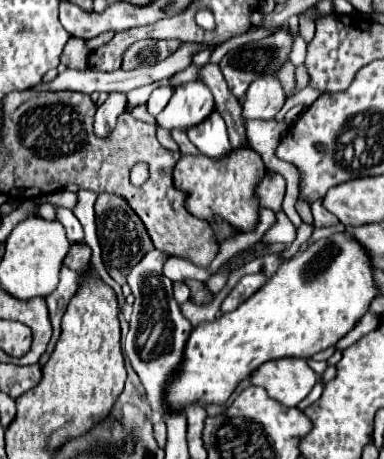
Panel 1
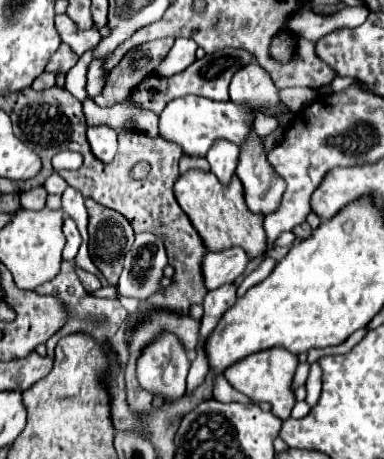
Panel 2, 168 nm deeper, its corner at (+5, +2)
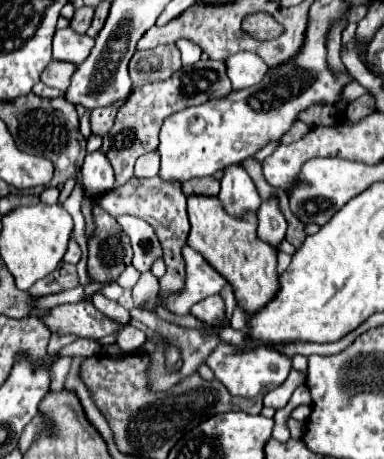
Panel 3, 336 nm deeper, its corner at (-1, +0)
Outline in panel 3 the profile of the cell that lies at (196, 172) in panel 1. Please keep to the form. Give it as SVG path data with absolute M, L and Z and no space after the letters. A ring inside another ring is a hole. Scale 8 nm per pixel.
M190 195L188 215L192 225L188 245L196 249L222 277L228 279L228 283L234 287L238 303L248 315L264 307L278 291L278 249L256 235L256 215L248 213L248 217L228 217L228 213L224 213L224 205L220 205L220 199L208 195Z

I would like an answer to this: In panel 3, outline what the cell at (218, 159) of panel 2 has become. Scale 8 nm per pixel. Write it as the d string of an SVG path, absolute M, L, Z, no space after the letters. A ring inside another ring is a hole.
M230 165L228 169L224 169L222 189L218 197L224 209L236 217L240 217L246 211L256 211L262 201L254 181L242 165Z

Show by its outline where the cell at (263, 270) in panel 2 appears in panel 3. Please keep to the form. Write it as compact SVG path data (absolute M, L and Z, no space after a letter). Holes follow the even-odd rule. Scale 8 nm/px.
M237 305L234 308L231 320L230 320L230 325L234 329L242 330L247 324L247 315L244 312L244 310Z

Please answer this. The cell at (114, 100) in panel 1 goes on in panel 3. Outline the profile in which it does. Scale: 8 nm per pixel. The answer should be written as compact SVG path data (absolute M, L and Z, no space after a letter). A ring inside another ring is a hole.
M92 151L86 155L84 165L82 165L82 183L84 183L84 195L86 201L82 203L82 211L86 215L86 233L90 237L94 223L92 223L92 197L98 197L100 193L108 191L114 187L114 173L112 165L108 165L108 157L104 157L104 151Z

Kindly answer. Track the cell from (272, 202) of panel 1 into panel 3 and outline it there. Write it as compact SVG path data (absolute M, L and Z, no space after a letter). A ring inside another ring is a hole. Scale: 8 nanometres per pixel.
M272 195L270 199L262 201L258 209L258 237L268 241L270 245L278 245L286 235L286 219L280 211L278 197Z

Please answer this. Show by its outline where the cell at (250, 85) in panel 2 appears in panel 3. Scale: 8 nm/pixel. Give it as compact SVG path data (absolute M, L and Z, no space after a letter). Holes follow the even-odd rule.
M236 53L226 59L228 77L234 89L248 89L250 85L258 85L262 77L268 73L268 65L256 53Z

